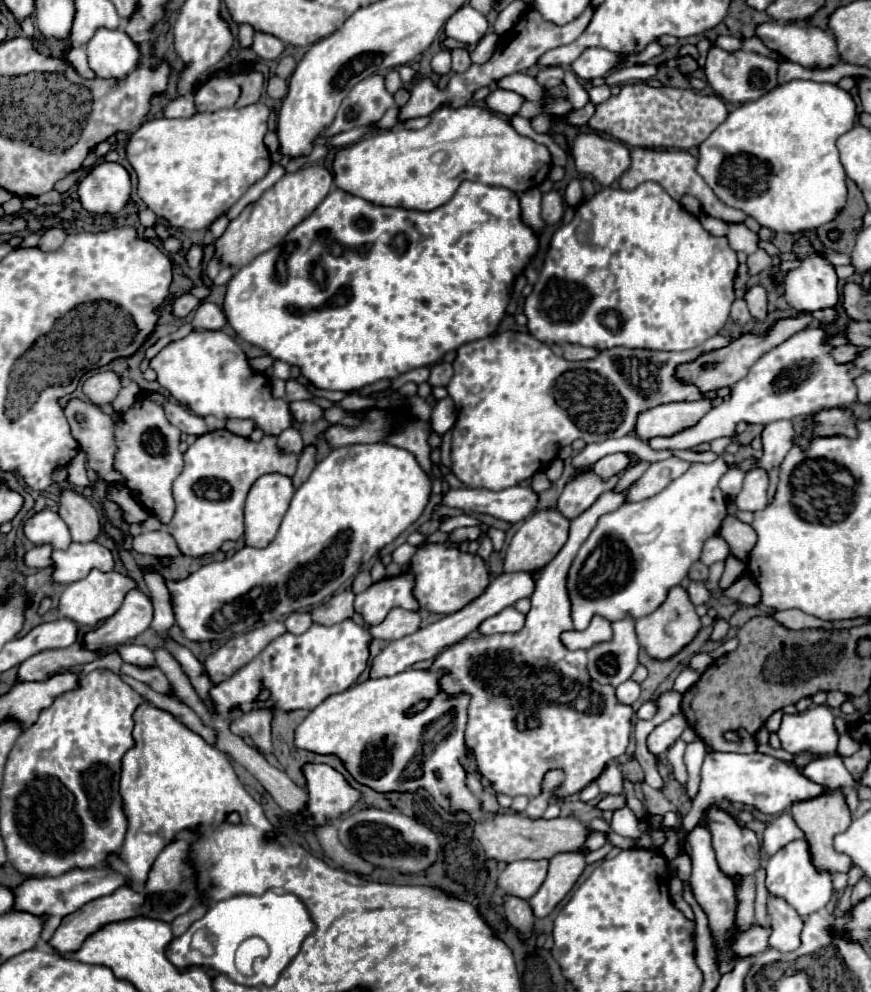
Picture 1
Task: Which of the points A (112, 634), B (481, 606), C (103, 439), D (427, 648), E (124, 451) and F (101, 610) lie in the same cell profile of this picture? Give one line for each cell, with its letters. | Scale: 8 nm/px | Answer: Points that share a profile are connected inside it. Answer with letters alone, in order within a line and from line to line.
A
B D
C
E
F

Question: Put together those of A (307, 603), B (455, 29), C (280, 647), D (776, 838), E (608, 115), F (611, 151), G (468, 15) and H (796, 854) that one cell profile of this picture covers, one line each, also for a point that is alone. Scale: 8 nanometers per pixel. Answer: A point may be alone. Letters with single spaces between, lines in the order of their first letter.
A
B G
C
D
E
F
H

